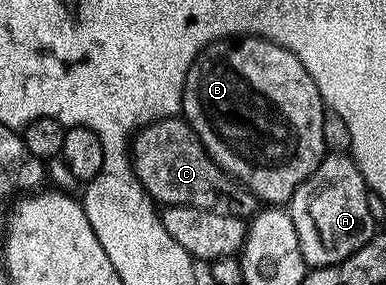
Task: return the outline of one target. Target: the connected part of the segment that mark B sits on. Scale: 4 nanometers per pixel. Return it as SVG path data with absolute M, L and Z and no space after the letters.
M247 36L245 38L219 40L216 44L209 44L195 58L194 65L188 70L188 78L182 91L182 112L190 127L200 138L202 145L205 146L206 153L218 163L218 166L230 176L233 176L239 184L245 186L249 192L254 193L259 201L270 206L285 205L294 195L295 190L318 169L318 163L322 161L323 155L327 151L324 142L324 105L316 82L312 82L308 70L304 70L304 66L292 53L276 46L271 40L260 40L256 36Z

